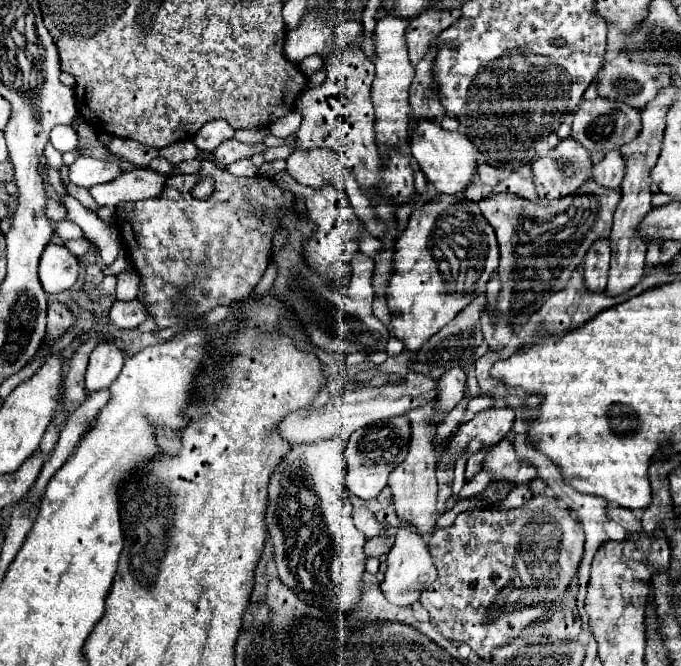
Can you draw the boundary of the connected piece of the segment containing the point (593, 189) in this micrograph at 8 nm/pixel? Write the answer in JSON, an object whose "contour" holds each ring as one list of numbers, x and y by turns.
{"contour":[[596,181,584,183,576,193,558,201,556,207,538,207,536,203,510,195,492,193,478,203,482,215,494,227,500,245,498,277,502,281,502,297,498,301,498,313,502,313,510,325,526,323,526,317,516,317,522,305,510,295,520,291,558,291,570,279,574,267,582,265,582,257,588,247,610,233,612,215,620,201,620,189,608,189]]}

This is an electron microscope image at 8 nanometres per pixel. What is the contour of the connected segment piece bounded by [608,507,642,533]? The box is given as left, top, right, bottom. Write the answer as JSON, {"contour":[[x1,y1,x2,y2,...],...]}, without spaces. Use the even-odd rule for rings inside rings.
{"contour":[[608,507,608,519,620,523,630,533,642,529,640,521,636,521,636,517,632,515,632,511,630,509,624,509,624,507]]}

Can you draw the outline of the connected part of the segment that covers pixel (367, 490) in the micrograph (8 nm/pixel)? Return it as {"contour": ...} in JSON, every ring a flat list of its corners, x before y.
{"contour":[[404,415,382,419,380,423,372,423,354,431,344,449,348,461,348,477,346,477,348,491,360,499,376,497,386,487,390,471,404,461,404,455,408,453,408,441,410,441,410,423]]}

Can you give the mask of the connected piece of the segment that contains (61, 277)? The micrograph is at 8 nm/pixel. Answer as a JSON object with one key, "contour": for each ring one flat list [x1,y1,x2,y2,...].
{"contour":[[50,243,40,257,38,277,48,295,62,293,76,283,78,261,64,245]]}

